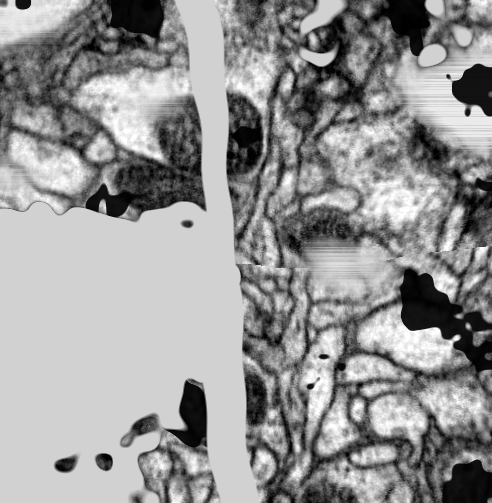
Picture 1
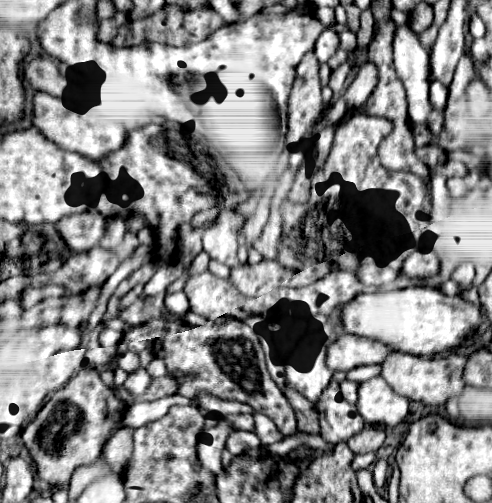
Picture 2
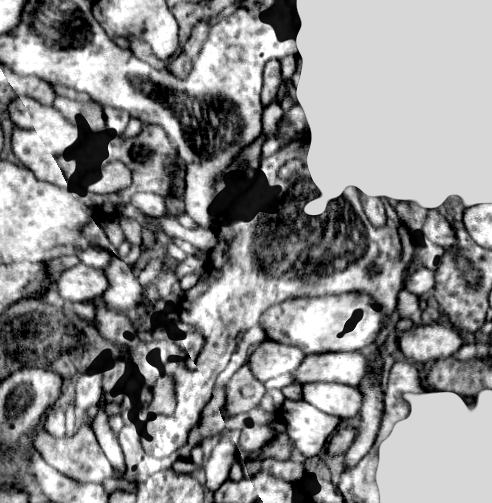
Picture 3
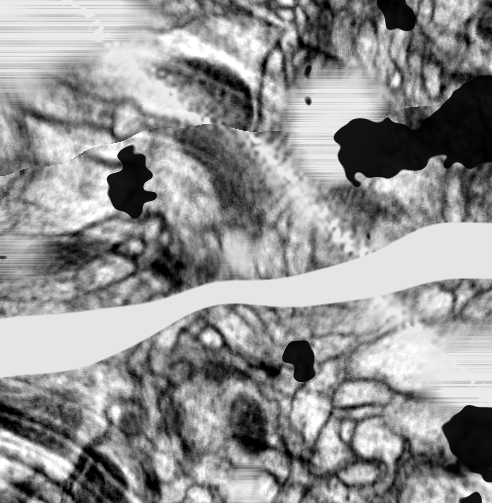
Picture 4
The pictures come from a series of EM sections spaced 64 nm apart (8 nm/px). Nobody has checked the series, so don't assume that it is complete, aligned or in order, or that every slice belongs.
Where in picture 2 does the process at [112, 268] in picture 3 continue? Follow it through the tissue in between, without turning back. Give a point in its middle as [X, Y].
[95, 266]

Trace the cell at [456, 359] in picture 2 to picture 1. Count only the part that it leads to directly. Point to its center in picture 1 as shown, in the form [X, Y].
[460, 406]

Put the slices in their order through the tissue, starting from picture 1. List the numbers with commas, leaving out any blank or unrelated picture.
1, 4, 2, 3

